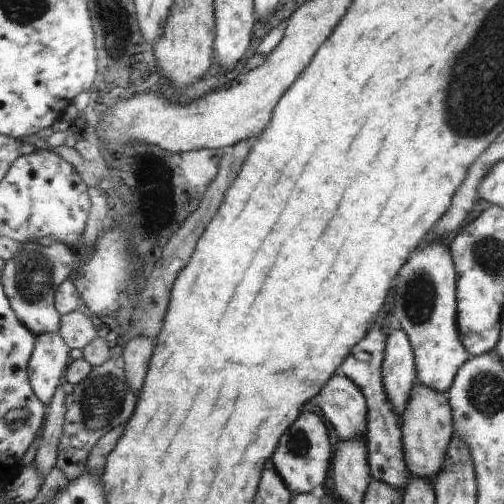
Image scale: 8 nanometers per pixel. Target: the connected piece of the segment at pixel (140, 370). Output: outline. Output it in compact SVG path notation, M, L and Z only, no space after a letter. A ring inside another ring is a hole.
M138 336L131 339L123 352L125 360L125 370L130 382L130 386L134 386L134 392L140 394L150 370L150 360L154 356L154 342L148 336Z

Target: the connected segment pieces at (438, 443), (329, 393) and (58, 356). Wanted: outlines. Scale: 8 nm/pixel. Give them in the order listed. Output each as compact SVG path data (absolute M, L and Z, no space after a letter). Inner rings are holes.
M418 382L410 390L406 410L401 416L401 434L406 468L418 478L434 483L446 458L446 450L454 434L452 410L445 394L434 392Z
M334 376L326 382L322 394L318 394L314 405L322 410L341 440L364 438L366 434L366 399L360 389L348 377Z
M61 332L37 336L29 376L42 402L51 405L58 388L66 381L65 377L73 360L71 350Z

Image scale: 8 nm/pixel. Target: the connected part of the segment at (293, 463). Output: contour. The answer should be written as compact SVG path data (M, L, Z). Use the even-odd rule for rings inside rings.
M314 412L300 414L294 426L290 426L286 434L282 434L280 444L272 456L275 471L293 494L311 493L317 486L323 486L328 478L333 445L330 444L324 423Z

